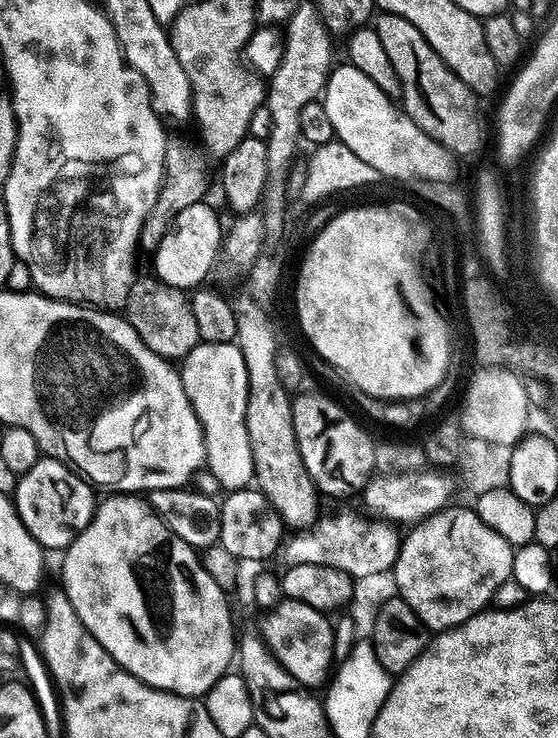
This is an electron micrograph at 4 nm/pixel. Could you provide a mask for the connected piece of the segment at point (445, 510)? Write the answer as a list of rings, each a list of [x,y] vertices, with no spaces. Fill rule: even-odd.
[[[445,506],[407,529],[396,559],[395,591],[418,614],[425,628],[439,634],[464,624],[492,604],[492,595],[512,575],[513,545],[494,534],[471,508]]]

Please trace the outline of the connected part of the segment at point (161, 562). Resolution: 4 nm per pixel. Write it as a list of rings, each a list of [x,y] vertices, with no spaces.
[[[108,494],[105,500],[97,503],[95,512],[92,513],[92,521],[82,529],[74,538],[74,542],[63,549],[64,565],[60,572],[64,575],[62,590],[70,598],[82,626],[98,638],[98,642],[114,658],[114,662],[121,664],[134,678],[146,682],[152,688],[161,688],[167,692],[173,692],[179,696],[203,697],[233,667],[234,657],[238,652],[238,636],[232,633],[232,612],[228,609],[229,597],[219,588],[218,583],[207,573],[203,566],[197,549],[191,548],[182,538],[178,538],[166,526],[164,519],[153,510],[147,499],[140,494]]]

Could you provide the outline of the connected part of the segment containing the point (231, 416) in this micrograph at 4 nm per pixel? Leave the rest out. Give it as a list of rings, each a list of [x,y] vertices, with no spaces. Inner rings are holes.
[[[199,342],[183,358],[178,371],[182,386],[186,390],[186,398],[190,398],[192,409],[196,411],[196,417],[204,431],[204,459],[207,471],[212,471],[213,478],[224,487],[224,490],[249,487],[253,483],[254,473],[250,434],[246,430],[248,375],[246,374],[246,362],[242,358],[239,347],[235,343],[206,344]]]

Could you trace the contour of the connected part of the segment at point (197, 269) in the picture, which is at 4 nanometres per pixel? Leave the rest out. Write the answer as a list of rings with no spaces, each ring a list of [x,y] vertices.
[[[208,202],[186,206],[186,210],[182,210],[172,219],[172,223],[164,232],[162,242],[154,251],[155,279],[183,290],[199,289],[203,285],[200,283],[207,278],[208,272],[210,276],[215,269],[221,252],[222,224],[220,228],[220,220],[216,217],[215,210],[208,205]]]

